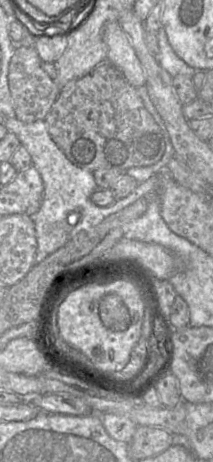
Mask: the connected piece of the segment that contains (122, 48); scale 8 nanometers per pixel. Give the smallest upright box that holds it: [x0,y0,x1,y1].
[104,20,145,88]

